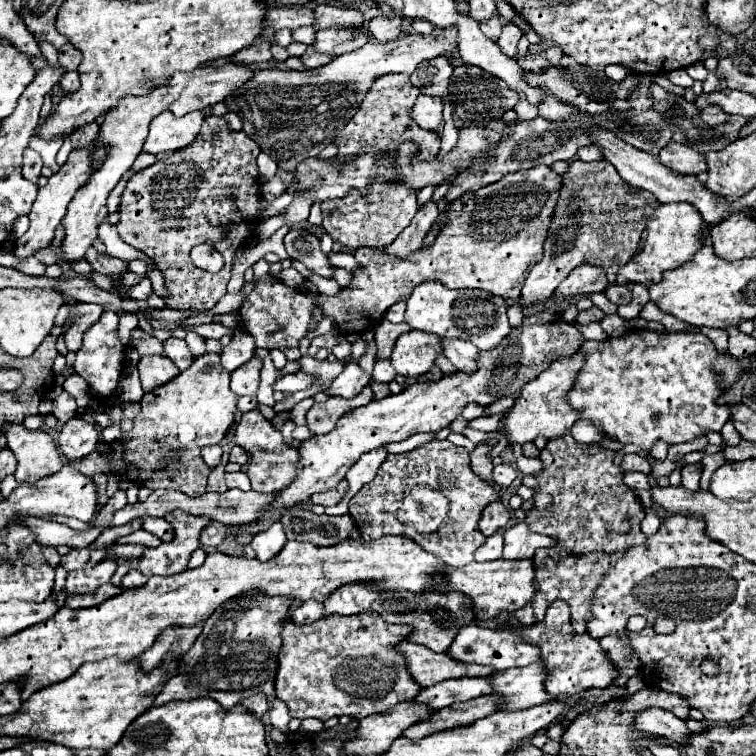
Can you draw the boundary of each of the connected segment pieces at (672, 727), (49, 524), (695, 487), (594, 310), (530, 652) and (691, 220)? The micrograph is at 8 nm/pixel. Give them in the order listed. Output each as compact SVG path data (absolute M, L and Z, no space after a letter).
M663 709L641 711L635 719L635 729L665 737L677 745L683 743L683 737L687 737L687 733L689 733L685 719L679 719L671 711L663 711Z
M27 517L27 526L37 537L39 545L49 545L49 547L59 547L59 545L67 545L67 547L89 547L103 529L99 527L89 527L85 531L75 531L67 525L61 525L57 521L47 521L34 517Z
M701 463L685 465L681 469L681 485L687 491L699 491L699 479L701 479Z
M591 307L591 309L585 309L585 311L579 311L579 315L577 315L577 321L579 323L583 323L583 325L587 325L587 323L593 323L593 321L601 321L605 315L603 315L603 311L599 309L599 307Z
M469 623L457 633L447 655L455 657L455 661L463 661L463 663L471 661L471 663L479 663L479 665L491 665L493 669L503 671L509 667L527 667L527 665L539 661L539 647L525 643L517 633L493 631L493 629L485 629L485 627L477 627L473 623Z
M687 203L659 205L659 209L649 217L649 223L643 231L639 253L635 253L635 257L619 271L617 283L619 285L627 285L631 281L643 283L643 285L657 283L663 271L681 267L705 245L703 233L707 235L707 231L709 231L709 225L699 217L699 211L693 205L687 205Z

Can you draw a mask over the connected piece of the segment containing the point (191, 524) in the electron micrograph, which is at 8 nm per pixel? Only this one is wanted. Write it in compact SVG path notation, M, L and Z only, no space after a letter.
M183 511L167 513L165 517L173 527L173 539L159 547L145 547L137 561L137 569L145 575L171 575L187 569L191 553L201 547L199 533L209 523L207 517L195 517Z

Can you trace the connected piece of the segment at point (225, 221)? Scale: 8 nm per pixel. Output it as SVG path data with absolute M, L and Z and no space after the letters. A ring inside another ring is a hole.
M207 117L203 121L199 137L189 147L183 147L169 159L161 159L155 165L141 169L127 181L117 211L117 231L125 243L149 255L163 271L169 295L175 299L175 303L169 307L207 311L215 307L215 303L227 293L233 257L253 237L255 219L259 217L259 203L263 199L259 191L259 169L255 163L259 153L259 145L255 145L255 141L251 141L243 131L229 129L223 117ZM197 243L207 243L223 255L225 265L219 273L209 273L193 265L189 251Z

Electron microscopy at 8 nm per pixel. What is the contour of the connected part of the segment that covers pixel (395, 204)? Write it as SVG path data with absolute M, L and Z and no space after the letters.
M371 185L371 193L363 197L359 191L347 193L343 199L323 201L323 227L345 247L387 247L417 213L417 193L411 193L407 185Z

